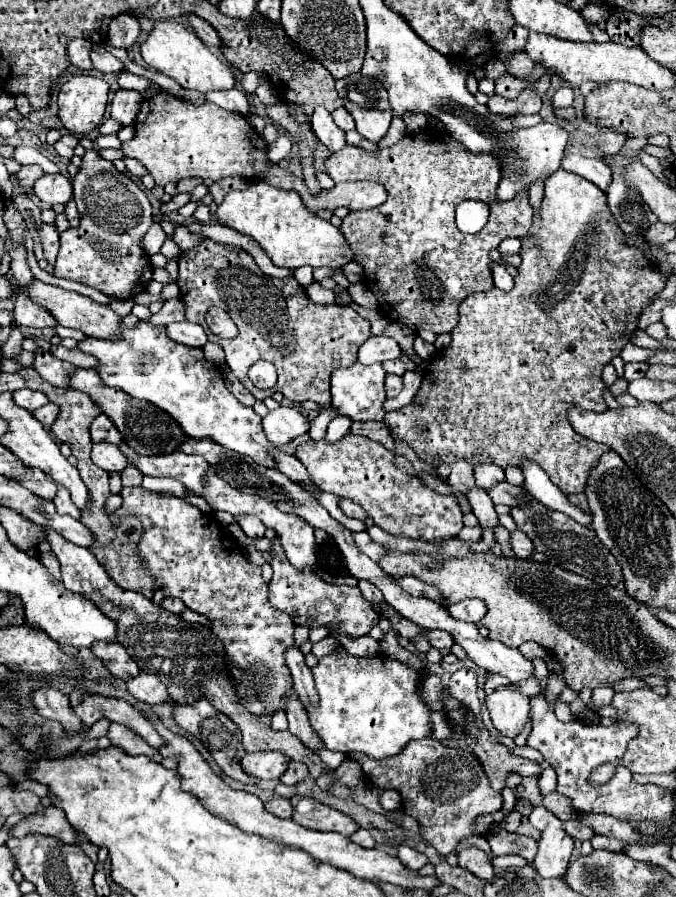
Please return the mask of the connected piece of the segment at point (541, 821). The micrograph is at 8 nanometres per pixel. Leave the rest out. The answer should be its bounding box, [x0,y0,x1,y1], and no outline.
[529,807,573,877]

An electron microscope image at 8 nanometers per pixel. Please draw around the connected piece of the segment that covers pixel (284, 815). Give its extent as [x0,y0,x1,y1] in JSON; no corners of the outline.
[265,797,293,819]

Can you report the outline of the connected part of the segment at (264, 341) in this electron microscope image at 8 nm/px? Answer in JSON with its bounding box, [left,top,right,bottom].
[177,239,371,409]

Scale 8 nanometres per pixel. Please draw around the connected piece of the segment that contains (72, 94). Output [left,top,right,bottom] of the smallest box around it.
[59,75,109,135]

